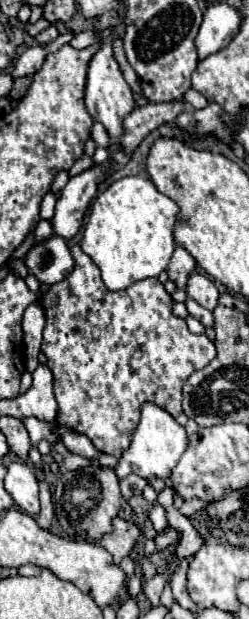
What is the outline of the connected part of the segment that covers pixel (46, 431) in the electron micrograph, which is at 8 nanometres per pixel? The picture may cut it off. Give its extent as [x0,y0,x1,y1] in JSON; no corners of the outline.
[22,418,60,446]

